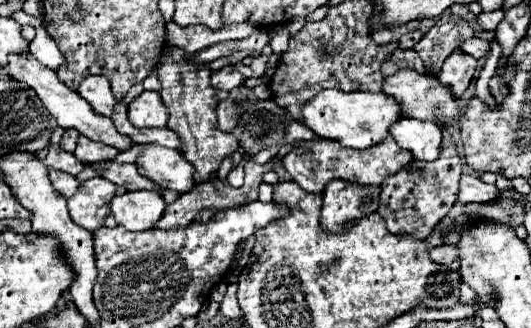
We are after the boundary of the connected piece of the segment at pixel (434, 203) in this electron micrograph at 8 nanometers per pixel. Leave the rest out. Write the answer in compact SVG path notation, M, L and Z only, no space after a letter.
M441 125L441 129L443 129L443 143L441 143L441 153L435 161L431 163L411 161L399 173L387 177L381 183L381 199L379 199L381 205L377 213L385 219L387 229L395 235L411 235L419 241L425 241L431 235L431 231L437 227L437 223L457 203L463 163L455 143L451 141L447 125Z

